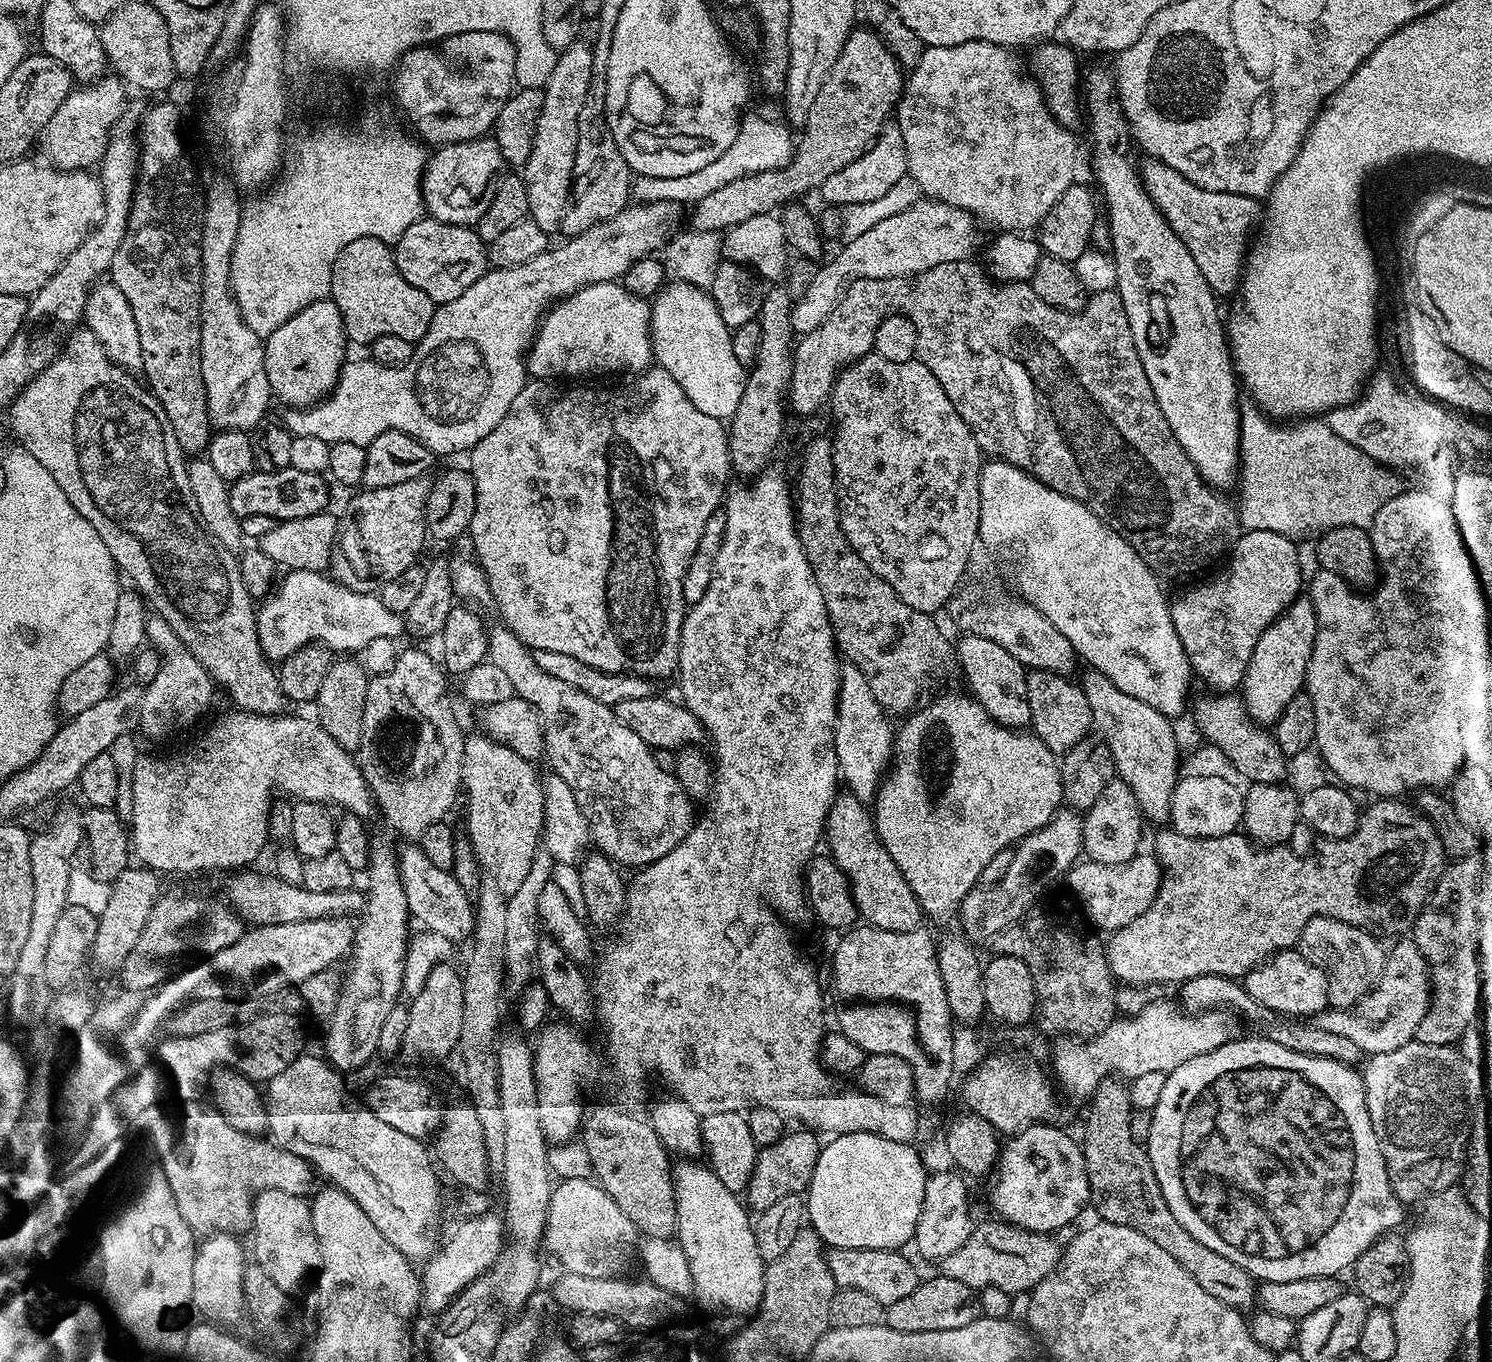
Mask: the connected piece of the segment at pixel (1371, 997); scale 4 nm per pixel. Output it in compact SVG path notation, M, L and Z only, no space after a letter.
M1410 938L1400 940L1387 949L1380 977L1369 992L1361 996L1349 1008L1333 1008L1315 1013L1314 1022L1322 1030L1343 1034L1358 1046L1361 1054L1377 1056L1386 1050L1398 1050L1398 1046L1413 1043L1415 1029L1428 1012L1430 981L1424 959Z

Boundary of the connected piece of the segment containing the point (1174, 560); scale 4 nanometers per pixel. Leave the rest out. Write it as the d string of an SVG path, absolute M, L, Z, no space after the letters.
M969 258L966 260L959 260L958 262L942 262L942 266L934 266L934 270L929 272L923 272L917 276L902 276L896 278L866 278L865 280L853 280L844 292L840 295L840 300L834 306L834 310L830 314L830 318L826 318L826 322L822 322L822 326L818 326L818 330L810 330L809 332L803 333L795 341L792 350L792 381L788 386L787 399L790 401L790 408L797 412L800 416L812 416L820 407L829 403L832 395L832 387L836 384L836 378L838 373L847 368L849 364L854 363L855 360L860 360L861 357L869 355L872 352L872 343L874 342L874 330L878 330L878 322L882 322L882 318L887 316L905 316L910 318L910 322L914 326L914 330L918 334L918 342L916 343L916 356L924 363L926 370L930 370L930 374L934 374L934 378L938 378L938 386L942 386L942 390L946 390L946 398L950 398L950 402L954 402L954 410L958 410L958 414L962 417L966 423L972 427L972 434L976 437L978 446L980 447L981 453L985 457L995 458L997 460L1005 460L1007 464L1013 464L1018 466L1023 472L1028 472L1034 478L1038 478L1046 486L1050 486L1054 490L1058 490L1058 494L1066 494L1070 498L1074 498L1078 502L1082 502L1098 517L1102 522L1106 522L1106 526L1110 526L1110 530L1114 530L1122 538L1126 538L1126 542L1130 542L1130 546L1134 546L1134 550L1138 554L1138 558L1142 558L1142 562L1146 562L1146 566L1149 566L1152 573L1154 573L1159 579L1174 580L1182 576L1188 576L1204 569L1207 564L1212 564L1220 555L1231 553L1232 547L1235 546L1236 541L1240 539L1242 535L1242 525L1240 523L1240 513L1235 507L1232 508L1223 500L1221 493L1208 485L1205 480L1198 474L1198 470L1194 466L1194 462L1190 462L1190 458L1186 458L1186 450L1182 450L1182 446L1178 446L1178 438L1174 438L1174 430L1170 430L1170 426L1166 426L1166 418L1162 418L1162 410L1158 410L1158 402L1154 398L1154 390L1150 390L1150 382L1146 378L1146 370L1142 370L1142 358L1138 358L1138 350L1134 346L1134 334L1130 334L1130 318L1126 318L1126 306L1122 306L1122 298L1119 292L1115 290L1106 292L1094 292L1091 293L1085 299L1082 307L1079 310L1065 310L1062 308L1055 308L1050 306L1046 302L1042 302L1042 298L1038 298L1038 294L1034 294L1031 283L1028 282L995 282L991 284L988 281L988 276L975 264L975 259Z

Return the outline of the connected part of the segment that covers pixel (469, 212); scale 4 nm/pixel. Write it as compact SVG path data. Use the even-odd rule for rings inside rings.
M481 138L441 144L436 152L427 157L424 177L420 179L420 193L424 199L424 212L438 222L474 226L486 214L490 198L494 198L496 183L499 182L506 165L498 150L495 139Z

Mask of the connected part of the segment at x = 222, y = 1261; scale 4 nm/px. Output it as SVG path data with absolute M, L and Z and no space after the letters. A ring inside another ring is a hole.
M219 1234L201 1239L196 1249L196 1257L194 1258L194 1290L192 1291L191 1307L193 1309L197 1308L197 1310L200 1311L206 1319L208 1319L206 1321L209 1325L217 1325L224 1330L232 1330L232 1327L234 1327L235 1324L240 1324L243 1320L246 1320L246 1301L244 1298L244 1274L246 1271L246 1263L244 1264L244 1252L246 1256L246 1248L245 1245L243 1248L243 1246L239 1244L240 1242L241 1241L235 1237L221 1236Z

